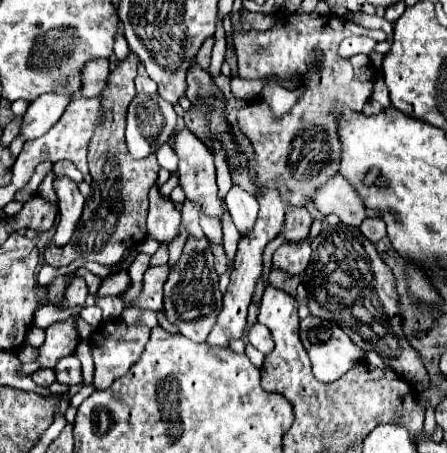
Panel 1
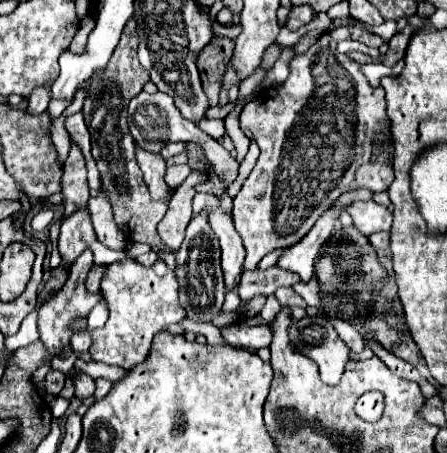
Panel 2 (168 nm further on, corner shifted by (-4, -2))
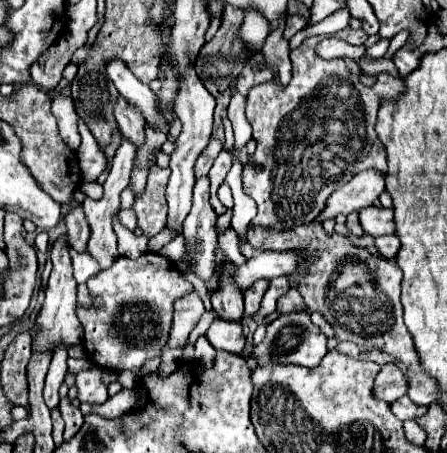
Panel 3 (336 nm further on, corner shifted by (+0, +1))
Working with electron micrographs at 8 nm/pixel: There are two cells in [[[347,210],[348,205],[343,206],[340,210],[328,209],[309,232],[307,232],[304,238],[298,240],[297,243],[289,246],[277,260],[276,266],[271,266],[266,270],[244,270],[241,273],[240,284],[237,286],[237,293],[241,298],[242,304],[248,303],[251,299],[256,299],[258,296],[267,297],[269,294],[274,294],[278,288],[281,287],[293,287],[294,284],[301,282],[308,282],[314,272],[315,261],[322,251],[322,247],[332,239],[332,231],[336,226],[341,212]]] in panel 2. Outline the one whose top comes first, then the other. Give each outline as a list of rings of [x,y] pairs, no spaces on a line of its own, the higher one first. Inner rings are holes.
[[[348,205],[340,210],[328,209],[304,238],[289,246],[277,260],[276,267],[282,271],[293,272],[301,282],[308,282],[314,272],[315,261],[322,251],[322,247],[332,239],[332,231],[336,226],[341,212],[347,210]]]
[[[271,266],[266,270],[244,270],[236,290],[244,304],[258,296],[267,297],[269,294],[274,294],[278,288],[293,287],[299,281],[299,276],[293,272]]]

